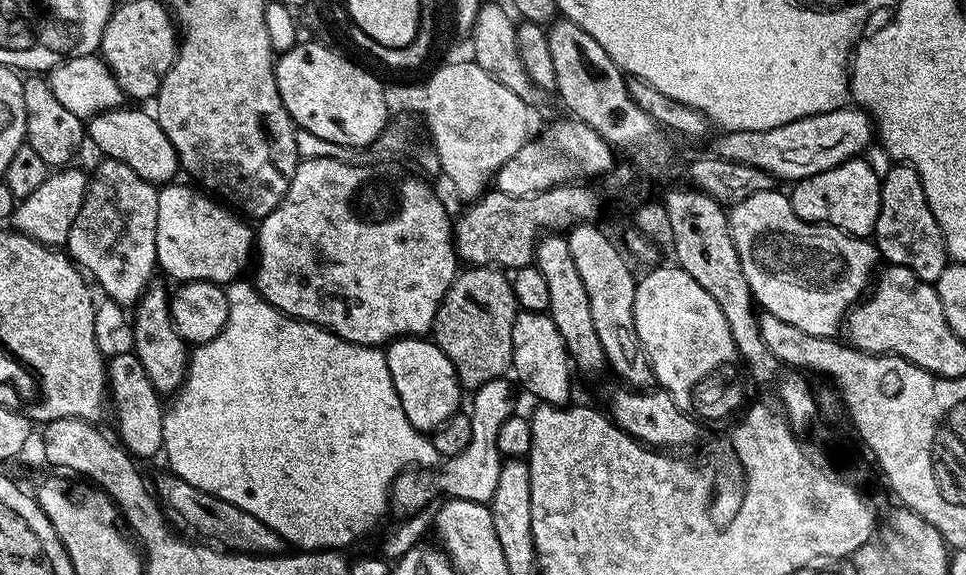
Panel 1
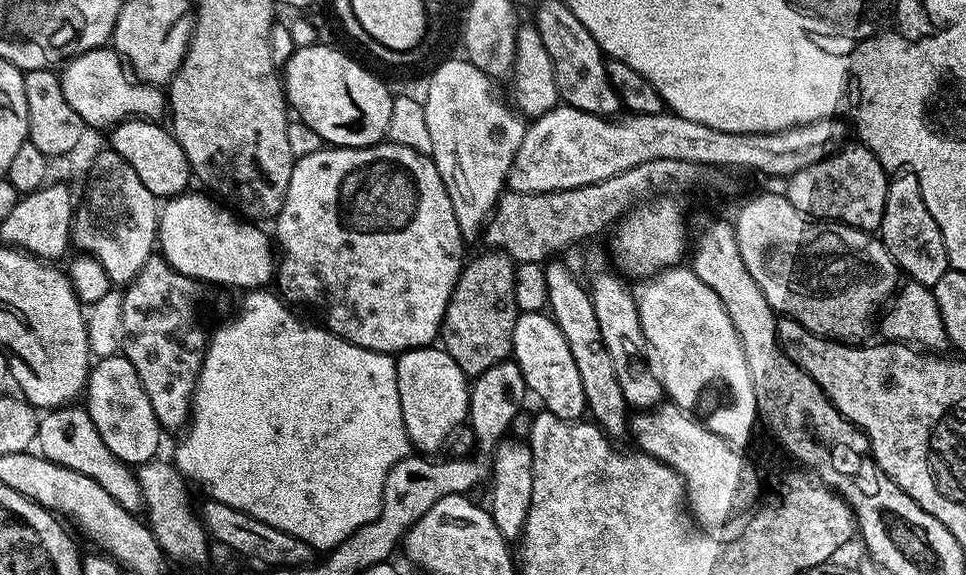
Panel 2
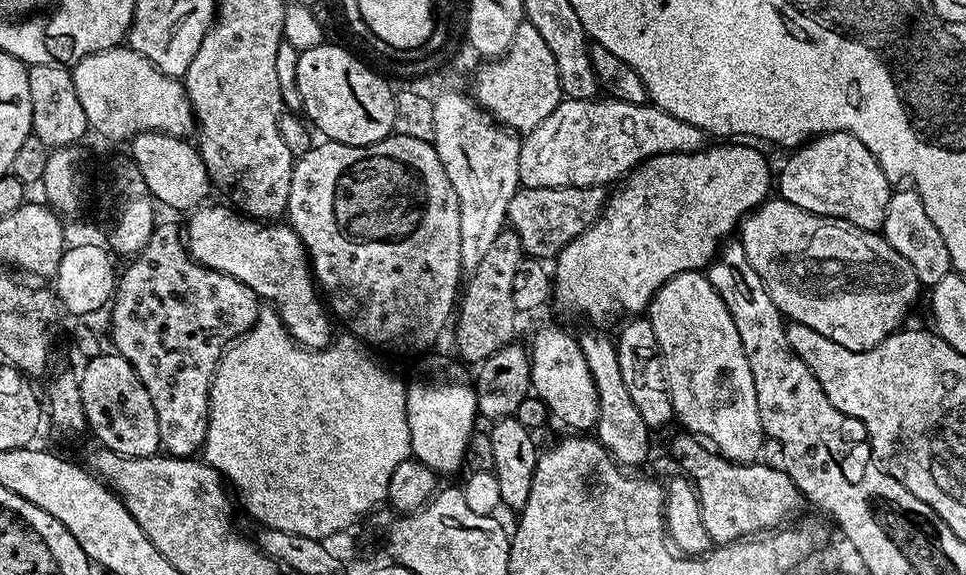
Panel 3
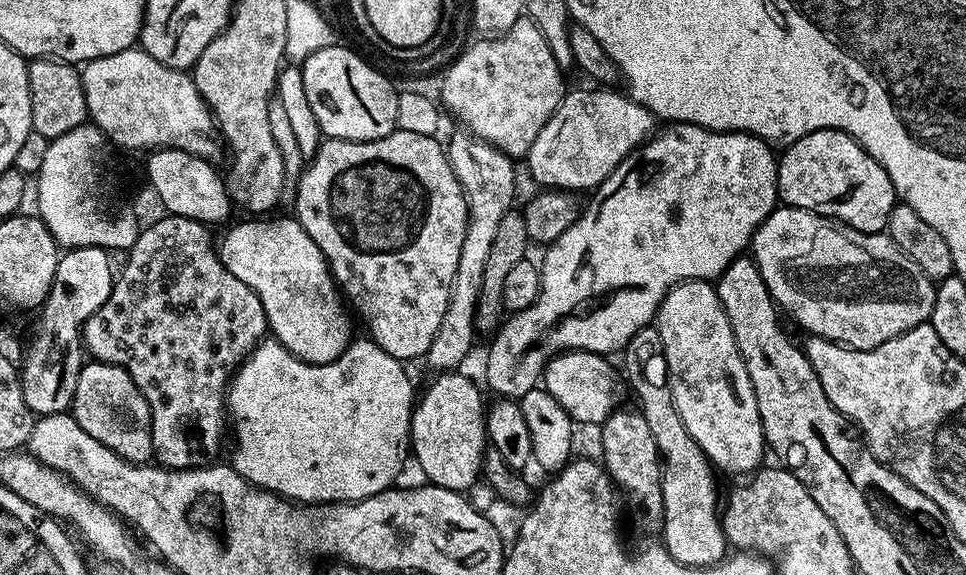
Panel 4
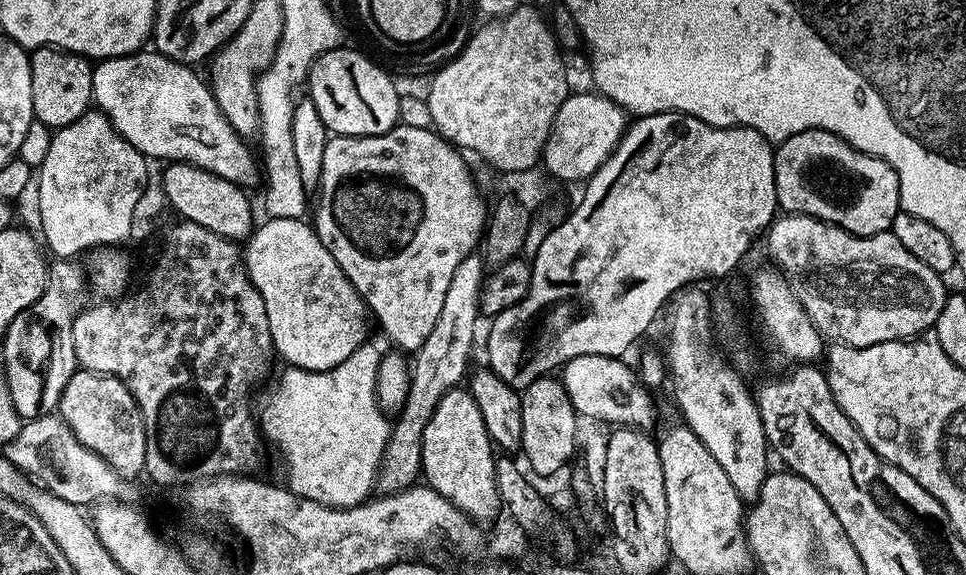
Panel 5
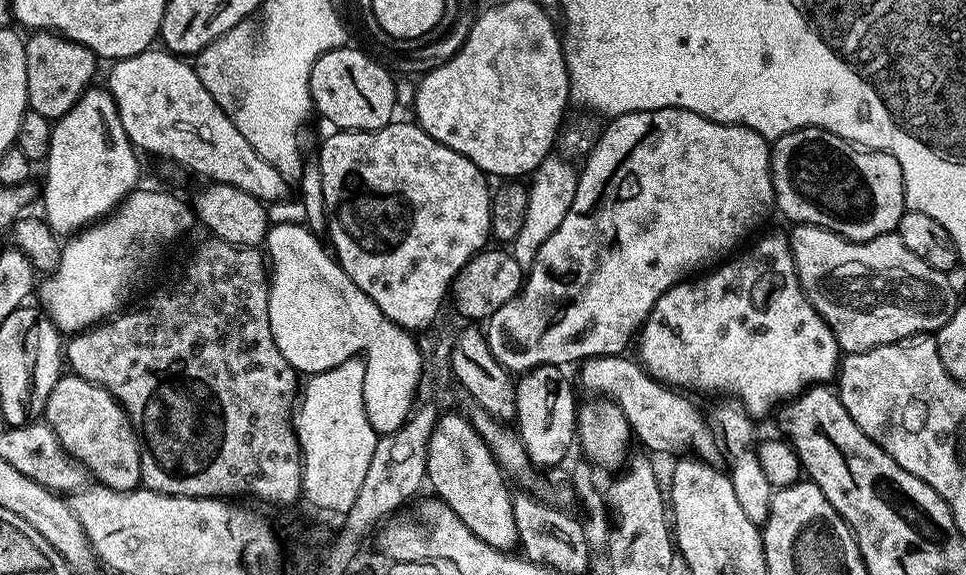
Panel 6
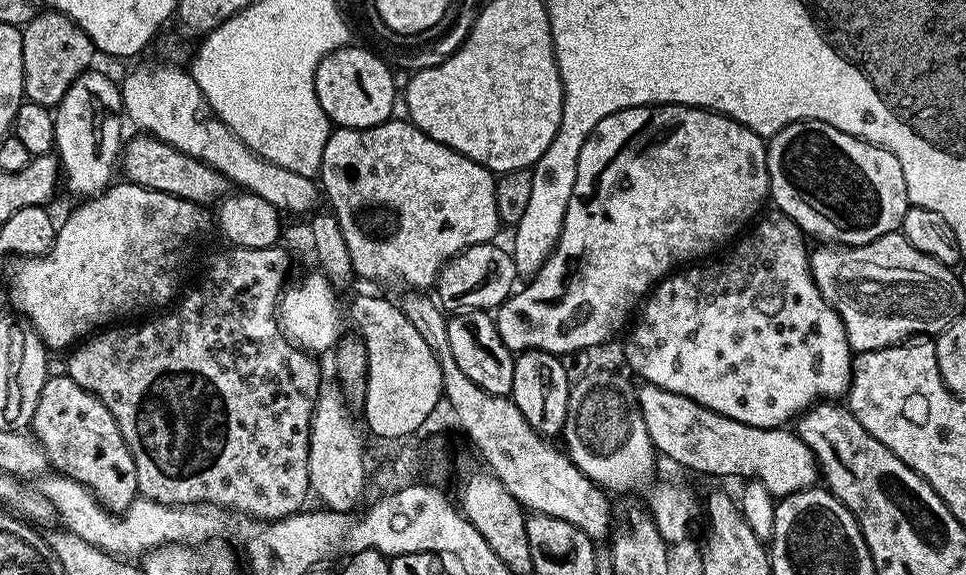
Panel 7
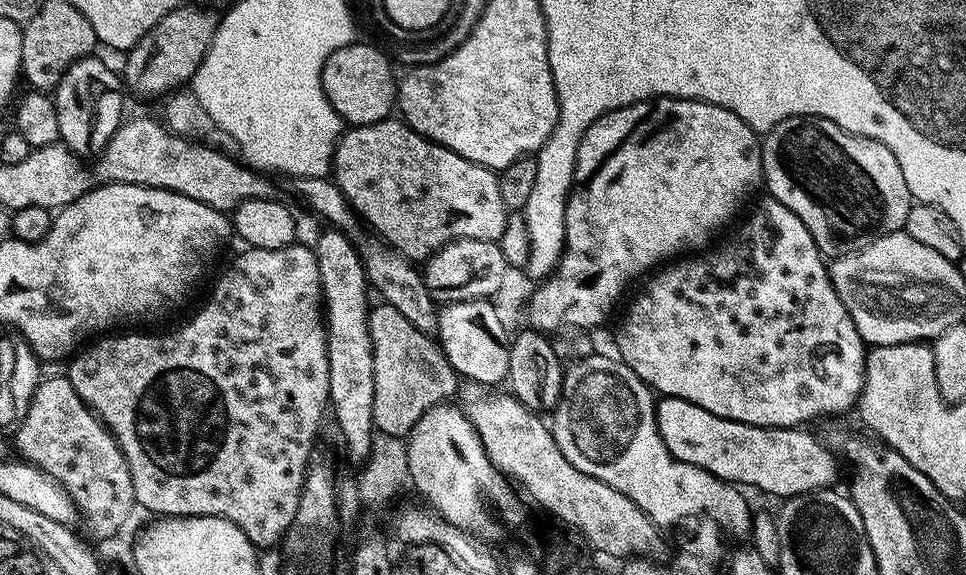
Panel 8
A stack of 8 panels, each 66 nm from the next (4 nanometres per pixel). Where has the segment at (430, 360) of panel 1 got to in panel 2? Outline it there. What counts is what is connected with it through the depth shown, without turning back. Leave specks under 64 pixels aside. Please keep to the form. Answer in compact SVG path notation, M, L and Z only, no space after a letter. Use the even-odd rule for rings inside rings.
M440 346L411 348L396 356L398 394L402 402L402 422L406 426L409 445L420 454L436 454L452 439L452 431L461 427L470 416L470 380L464 371Z

